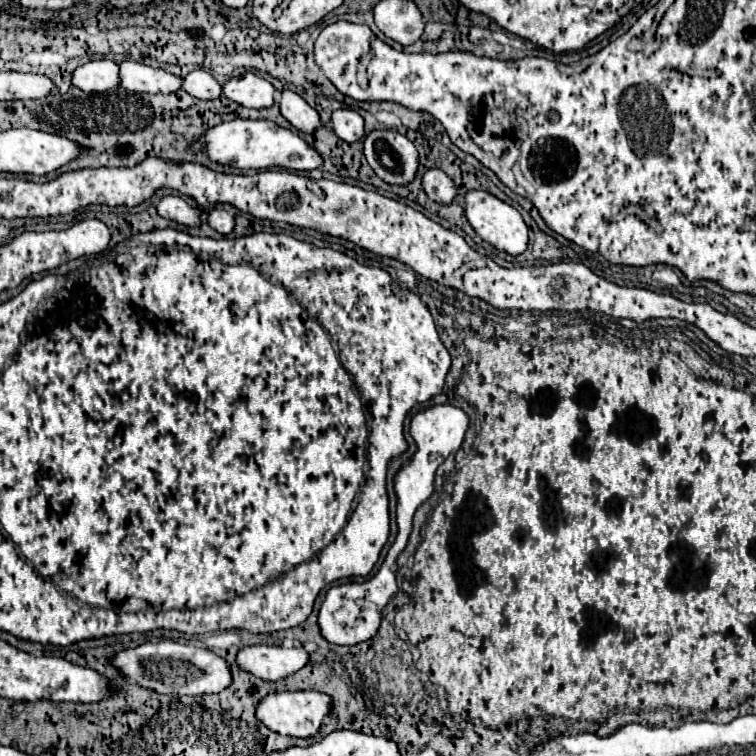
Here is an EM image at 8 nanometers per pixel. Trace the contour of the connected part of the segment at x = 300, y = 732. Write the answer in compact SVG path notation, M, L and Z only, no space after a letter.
M302 690L302 692L276 692L264 698L260 706L256 708L256 718L264 722L270 730L286 736L296 736L296 738L312 738L320 732L324 726L324 718L332 712L332 696L316 690Z

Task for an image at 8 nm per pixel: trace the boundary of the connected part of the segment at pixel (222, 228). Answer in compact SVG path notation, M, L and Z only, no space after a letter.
M214 208L208 214L208 224L220 234L230 234L234 230L234 216L222 208Z

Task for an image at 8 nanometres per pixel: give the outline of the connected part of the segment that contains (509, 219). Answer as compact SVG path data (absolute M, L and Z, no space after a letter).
M470 190L464 196L464 216L470 222L470 226L474 228L474 232L488 244L492 244L498 250L504 250L512 256L518 256L526 250L528 244L528 228L520 216L520 212L516 208L512 208L510 204L498 200L496 196L492 196L490 192L484 190Z

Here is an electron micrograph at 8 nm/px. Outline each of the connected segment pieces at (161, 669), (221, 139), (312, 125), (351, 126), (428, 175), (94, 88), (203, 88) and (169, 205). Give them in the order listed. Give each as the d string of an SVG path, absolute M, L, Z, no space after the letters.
M172 640L148 642L132 650L116 654L114 664L128 676L128 680L152 688L162 694L218 694L232 684L230 664L208 648L198 648L194 644L180 644Z
M232 120L220 126L214 126L200 140L208 156L216 162L232 164L240 170L260 170L260 168L286 168L294 172L308 172L322 168L324 158L320 152L310 146L302 136L292 130L286 130L270 120Z
M282 90L280 112L300 132L312 132L320 124L318 112L312 106L308 106L308 102L292 90Z
M340 108L332 114L332 126L338 138L344 142L358 142L364 138L364 120L354 110Z
M430 168L424 172L422 186L424 186L424 192L428 194L428 198L438 204L450 204L456 196L454 182L438 168Z
M94 60L72 72L72 84L88 94L106 92L118 86L118 64L114 60Z
M194 70L190 74L184 76L182 82L182 90L188 92L194 98L202 98L202 100L214 100L222 94L220 84L212 78L212 74L204 72L204 70Z
M162 196L156 210L162 218L174 220L182 226L198 226L198 222L200 222L196 212L180 196Z

